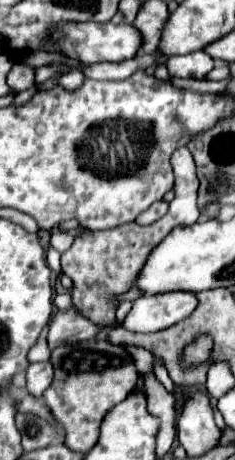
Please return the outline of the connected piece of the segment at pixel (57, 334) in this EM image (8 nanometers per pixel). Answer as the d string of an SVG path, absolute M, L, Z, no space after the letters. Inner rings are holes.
M75 306L59 310L51 324L49 324L49 334L47 334L47 342L49 348L55 348L59 344L67 344L67 342L83 342L83 340L91 340L95 338L101 330L105 330L103 326L87 320Z

